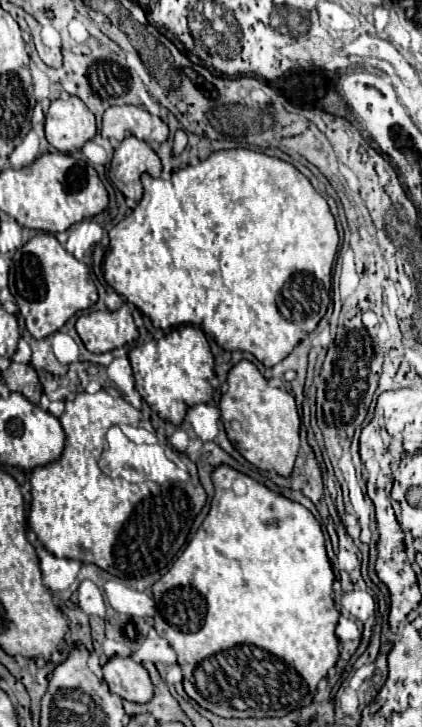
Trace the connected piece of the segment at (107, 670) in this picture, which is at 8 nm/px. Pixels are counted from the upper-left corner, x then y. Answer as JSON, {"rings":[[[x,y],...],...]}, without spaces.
{"rings":[[[113,657],[103,665],[103,677],[109,685],[109,691],[119,695],[125,701],[149,703],[153,695],[149,673],[143,665],[133,659]]]}

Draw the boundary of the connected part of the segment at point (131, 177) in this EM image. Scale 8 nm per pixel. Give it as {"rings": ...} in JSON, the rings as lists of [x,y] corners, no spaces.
{"rings":[[[135,137],[123,139],[121,145],[113,153],[113,161],[111,161],[111,169],[109,169],[111,181],[117,185],[117,189],[125,197],[139,201],[143,195],[139,177],[145,171],[151,177],[161,175],[161,161],[159,161],[157,153],[147,143],[135,139]]]}

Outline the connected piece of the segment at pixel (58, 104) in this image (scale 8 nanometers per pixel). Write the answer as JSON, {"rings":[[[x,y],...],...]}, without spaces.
{"rings":[[[55,99],[47,111],[45,137],[61,153],[75,153],[97,133],[95,115],[81,99]]]}

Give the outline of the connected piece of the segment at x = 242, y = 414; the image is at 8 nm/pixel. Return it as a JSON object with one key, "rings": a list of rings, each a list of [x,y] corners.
{"rings":[[[239,361],[229,371],[229,389],[221,397],[221,421],[233,447],[255,467],[263,471],[277,471],[289,477],[299,451],[299,413],[295,399],[277,387],[269,387],[267,379],[251,361]]]}

